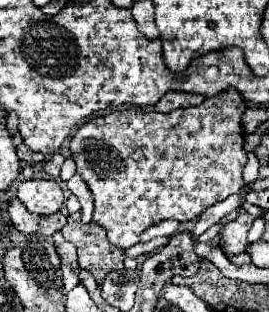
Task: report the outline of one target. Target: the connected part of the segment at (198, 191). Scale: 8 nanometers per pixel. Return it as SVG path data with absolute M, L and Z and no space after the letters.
M227 88L219 96L205 98L199 106L189 106L169 114L143 112L143 110L117 110L99 118L91 118L71 138L71 158L77 164L77 174L87 182L95 208L93 222L99 224L111 244L129 248L139 242L139 234L167 218L177 222L195 220L207 206L225 200L245 186L243 168L247 164L247 152L243 148L245 134L241 128L241 116L247 110L245 100Z

